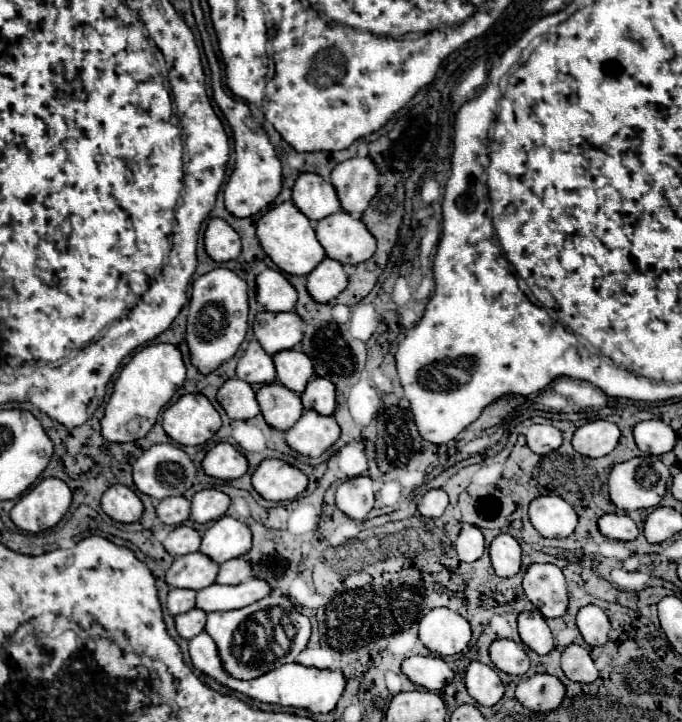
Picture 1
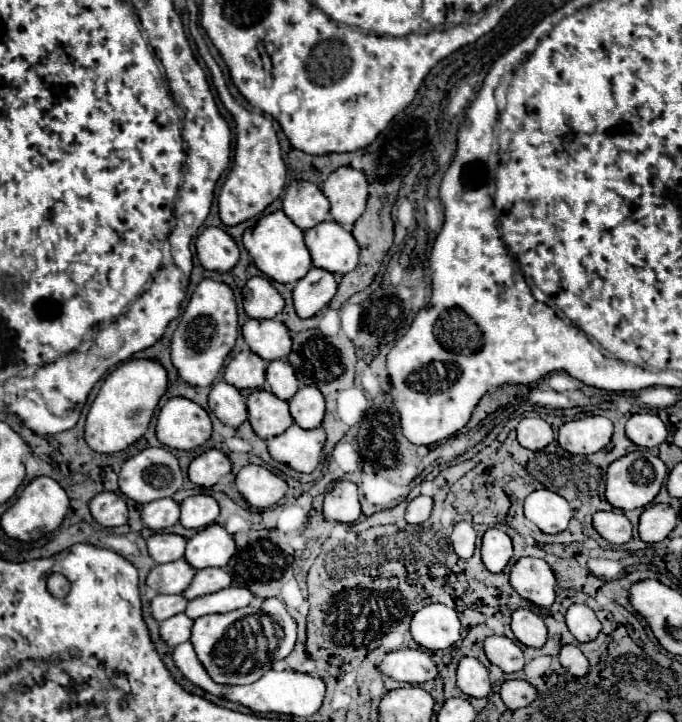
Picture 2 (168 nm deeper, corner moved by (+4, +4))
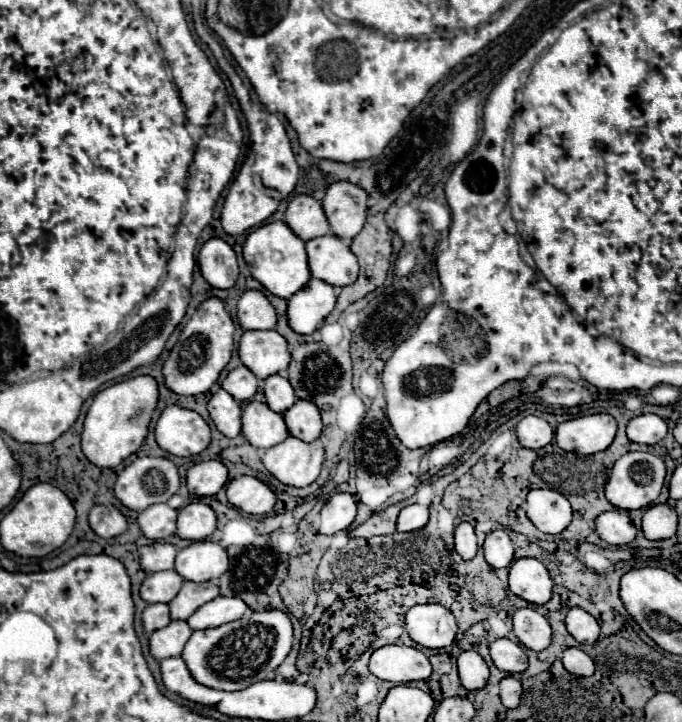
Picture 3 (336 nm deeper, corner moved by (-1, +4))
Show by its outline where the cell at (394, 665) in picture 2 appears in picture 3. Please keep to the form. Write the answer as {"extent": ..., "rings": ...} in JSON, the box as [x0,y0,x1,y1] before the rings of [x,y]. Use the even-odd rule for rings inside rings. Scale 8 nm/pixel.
{"extent":[370,646,432,684],"rings":[[[382,646],[374,650],[370,658],[370,672],[380,680],[402,684],[412,680],[428,680],[432,666],[428,656],[418,648]]]}

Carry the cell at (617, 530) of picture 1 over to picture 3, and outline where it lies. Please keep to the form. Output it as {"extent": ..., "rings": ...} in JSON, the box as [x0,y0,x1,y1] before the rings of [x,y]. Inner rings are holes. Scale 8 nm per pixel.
{"extent":[596,510,636,546],"rings":[[[620,510],[614,512],[602,512],[596,518],[596,534],[614,546],[626,546],[636,538],[636,526],[632,524],[628,514],[622,514]]]}

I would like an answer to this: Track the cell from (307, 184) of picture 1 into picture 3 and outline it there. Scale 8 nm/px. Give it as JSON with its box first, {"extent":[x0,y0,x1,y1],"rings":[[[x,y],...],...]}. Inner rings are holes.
{"extent":[286,194,332,240],"rings":[[[298,194],[290,200],[286,210],[286,224],[302,240],[326,236],[332,232],[322,204],[308,194]]]}

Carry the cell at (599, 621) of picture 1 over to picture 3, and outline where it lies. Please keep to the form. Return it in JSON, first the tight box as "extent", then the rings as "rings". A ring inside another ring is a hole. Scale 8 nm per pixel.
{"extent":[566,608,600,644],"rings":[[[570,608],[570,612],[566,614],[566,628],[580,644],[594,644],[600,636],[596,618],[582,608]]]}

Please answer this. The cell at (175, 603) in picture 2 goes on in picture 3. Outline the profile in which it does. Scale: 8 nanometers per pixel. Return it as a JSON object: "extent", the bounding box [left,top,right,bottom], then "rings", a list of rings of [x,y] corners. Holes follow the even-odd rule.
{"extent":[142,604,172,632],"rings":[[[148,604],[144,614],[142,614],[142,620],[144,620],[144,628],[146,632],[154,632],[158,628],[164,628],[172,622],[170,618],[170,606],[168,604]]]}

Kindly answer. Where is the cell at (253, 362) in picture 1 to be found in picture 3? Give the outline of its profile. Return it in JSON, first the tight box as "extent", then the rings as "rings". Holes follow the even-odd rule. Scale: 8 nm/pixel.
{"extent":[222,366,258,402],"rings":[[[238,366],[226,376],[222,388],[230,392],[238,402],[248,402],[258,390],[258,378],[246,366]]]}

